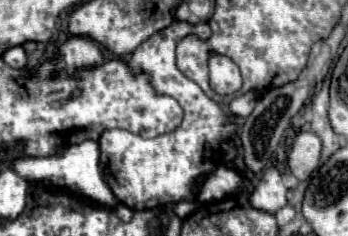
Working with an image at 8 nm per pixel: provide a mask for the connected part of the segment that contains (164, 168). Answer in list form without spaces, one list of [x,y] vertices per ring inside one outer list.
[[[174,21],[166,29],[154,33],[146,39],[132,55],[130,55],[130,69],[134,75],[148,75],[150,85],[158,95],[174,97],[182,109],[184,119],[182,123],[164,135],[154,139],[138,139],[134,133],[124,129],[106,129],[98,143],[100,143],[100,167],[104,173],[104,181],[112,189],[114,197],[130,207],[132,211],[156,209],[170,203],[186,201],[196,197],[196,181],[204,175],[210,175],[222,157],[222,141],[232,139],[236,133],[236,123],[230,121],[224,111],[206,97],[206,93],[188,77],[184,77],[176,67],[176,45],[186,35],[196,35],[198,39],[210,37],[210,27],[206,23],[190,25]]]

